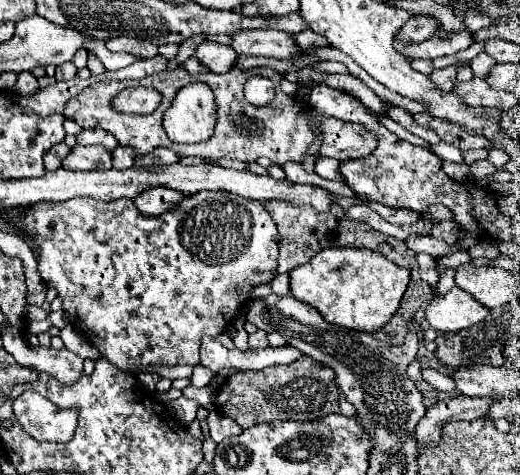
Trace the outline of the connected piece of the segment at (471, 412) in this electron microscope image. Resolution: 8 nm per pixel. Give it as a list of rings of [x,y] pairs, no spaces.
[[[453,395],[447,399],[437,401],[427,409],[427,413],[421,417],[421,423],[417,423],[415,441],[417,441],[417,453],[425,445],[437,445],[441,441],[441,429],[449,421],[473,421],[489,413],[489,407],[495,403],[495,399],[479,399],[479,397],[467,397],[467,395]]]

